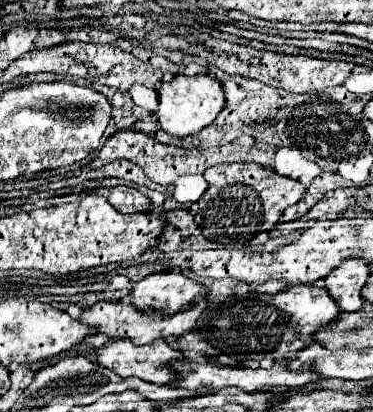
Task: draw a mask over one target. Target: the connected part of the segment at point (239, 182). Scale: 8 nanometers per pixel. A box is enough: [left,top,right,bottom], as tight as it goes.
[195,163,305,245]

